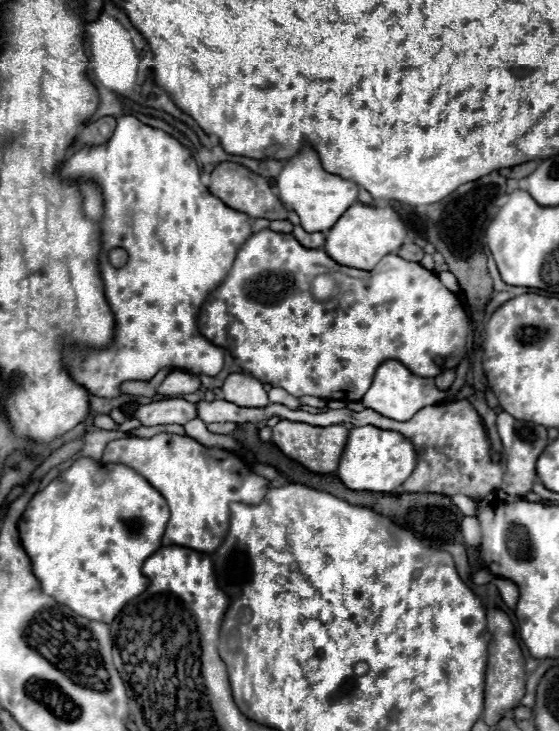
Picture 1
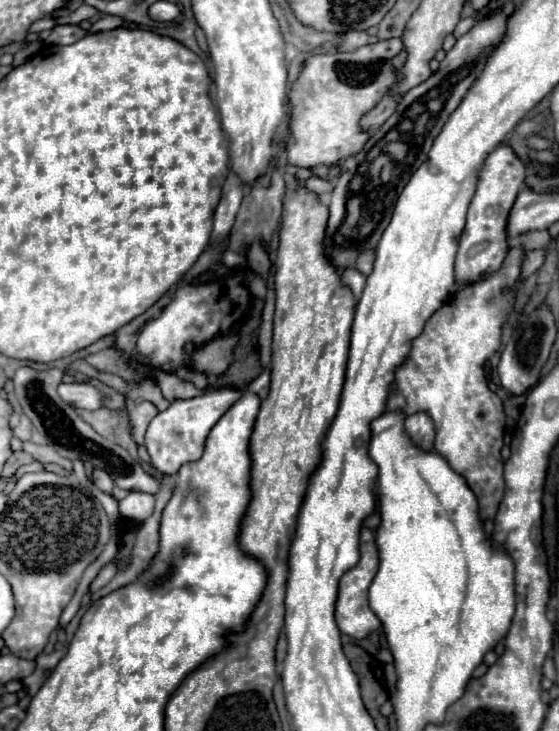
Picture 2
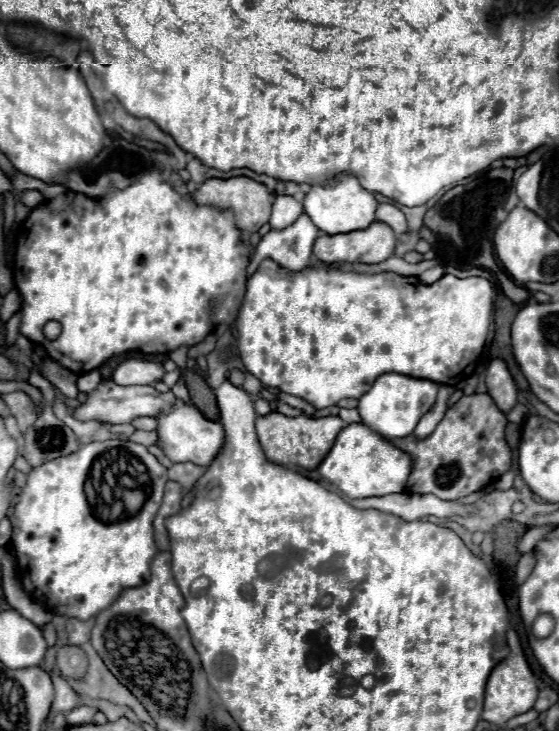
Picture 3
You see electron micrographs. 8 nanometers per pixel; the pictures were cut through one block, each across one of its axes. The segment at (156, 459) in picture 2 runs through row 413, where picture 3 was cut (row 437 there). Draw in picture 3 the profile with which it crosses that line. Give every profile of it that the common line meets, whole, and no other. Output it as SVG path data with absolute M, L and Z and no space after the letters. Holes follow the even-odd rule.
M180 398L176 400L176 406L170 414L158 414L158 440L162 442L162 450L172 462L192 462L200 466L208 466L214 456L222 450L224 444L224 428L218 422L206 420L196 406L184 404Z

